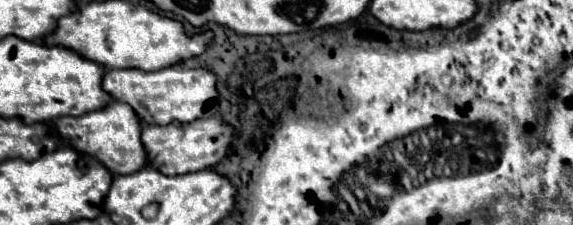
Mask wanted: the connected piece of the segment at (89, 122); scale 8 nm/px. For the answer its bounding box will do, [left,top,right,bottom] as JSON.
[55,101,147,175]

